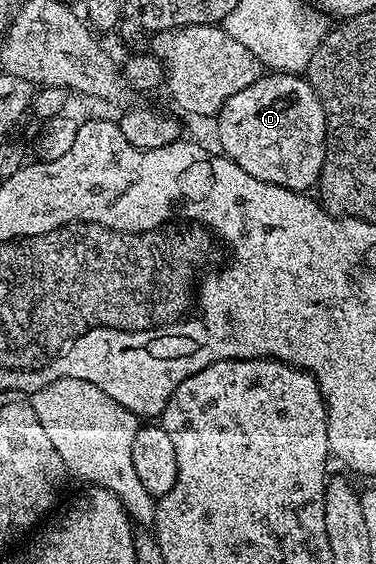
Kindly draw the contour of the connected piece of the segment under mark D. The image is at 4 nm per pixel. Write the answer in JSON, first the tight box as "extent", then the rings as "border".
{"extent":[216,72,326,192],"border":[[[277,72],[263,73],[262,77],[248,84],[248,88],[236,92],[236,96],[228,96],[226,103],[218,109],[216,121],[221,153],[240,164],[248,176],[256,176],[256,180],[264,180],[289,190],[306,192],[317,187],[326,155],[326,113],[305,77]]]}

